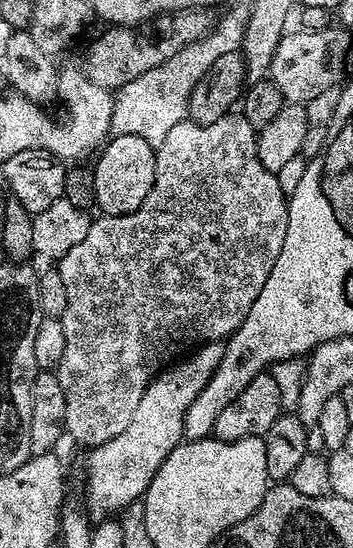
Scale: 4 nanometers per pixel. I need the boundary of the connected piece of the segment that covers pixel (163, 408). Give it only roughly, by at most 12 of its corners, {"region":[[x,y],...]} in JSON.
{"region":[[221,342],[159,371],[128,429],[87,454],[91,516],[145,496],[183,442]]}

